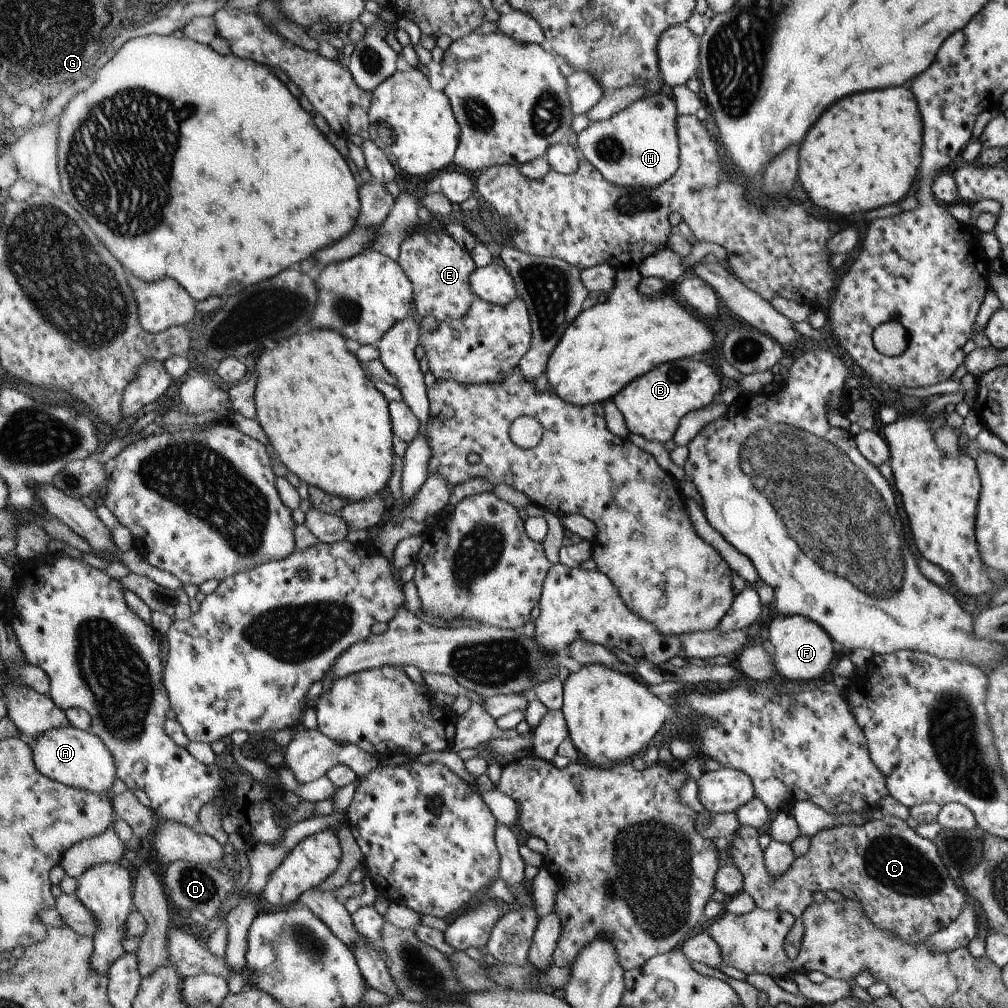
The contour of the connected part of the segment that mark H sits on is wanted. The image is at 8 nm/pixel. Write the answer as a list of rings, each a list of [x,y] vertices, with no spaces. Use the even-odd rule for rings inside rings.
[[[664,89],[634,101],[610,118],[591,122],[573,142],[580,156],[588,159],[608,182],[621,187],[654,188],[679,169],[678,116],[675,100]]]

